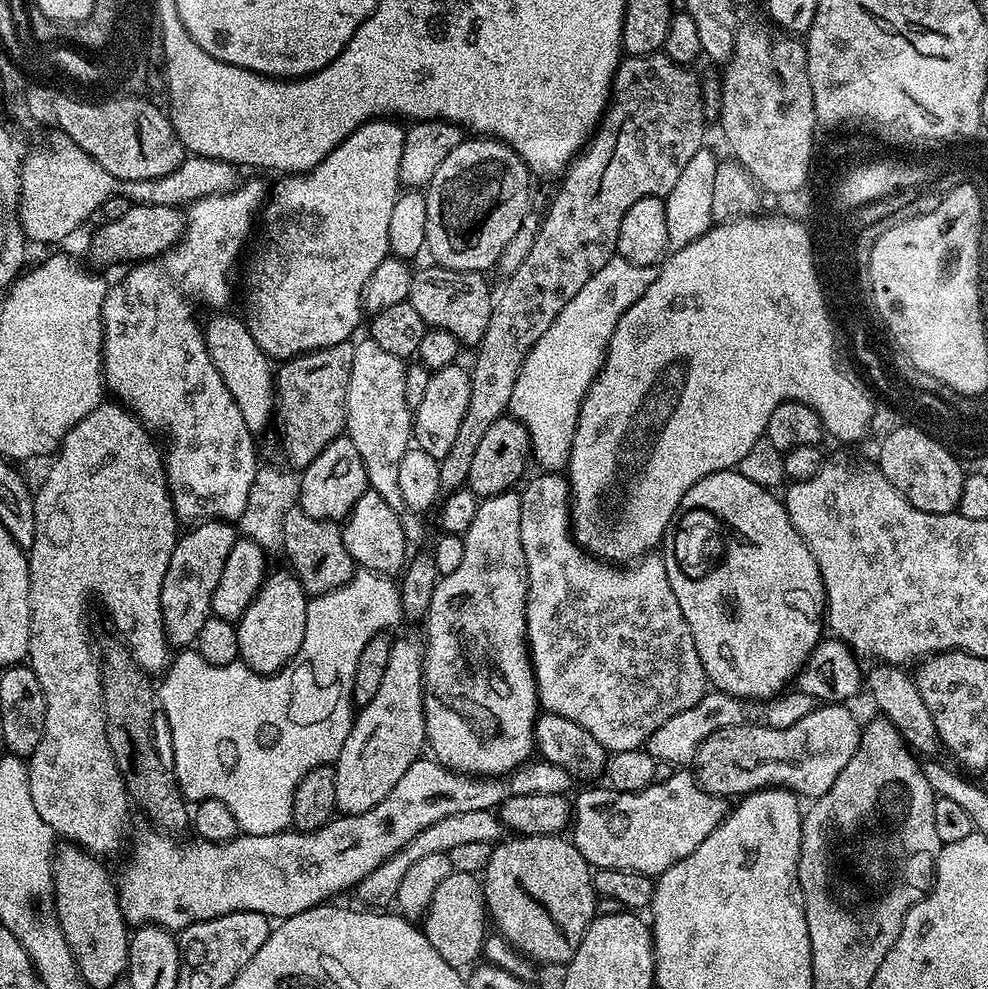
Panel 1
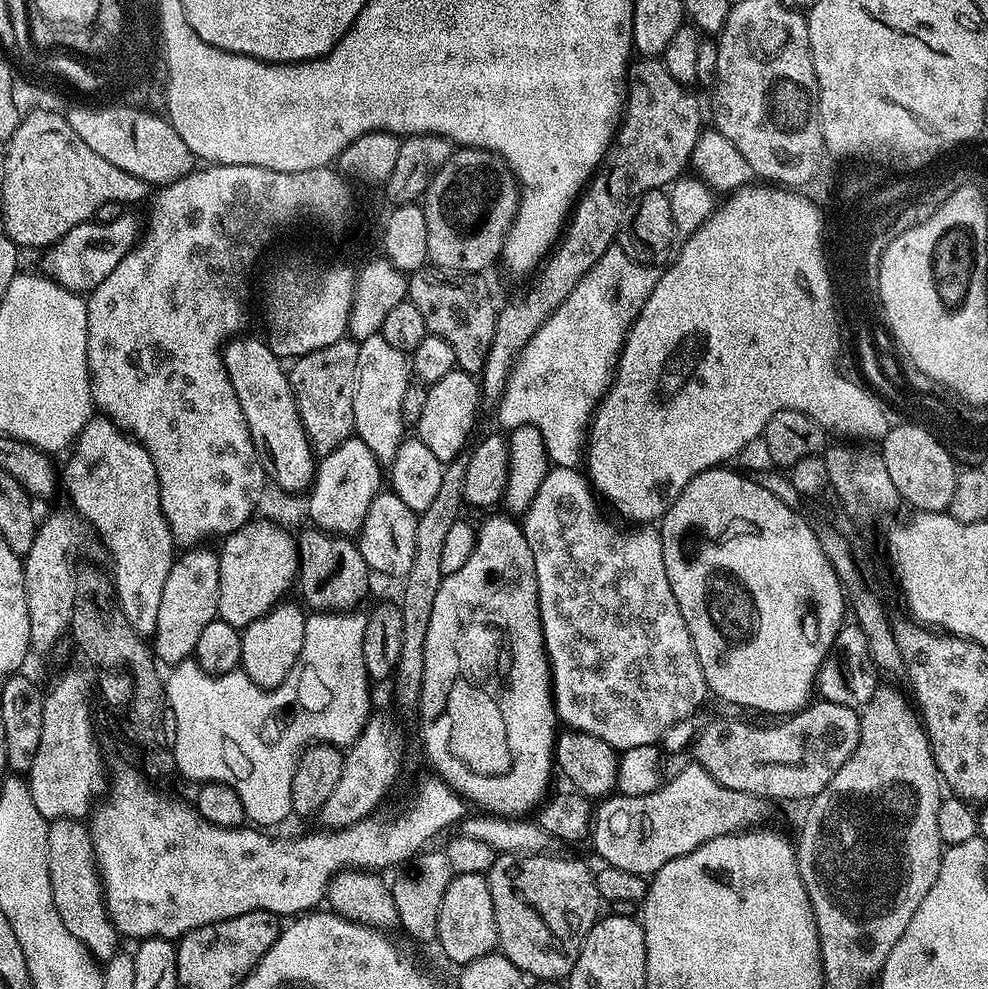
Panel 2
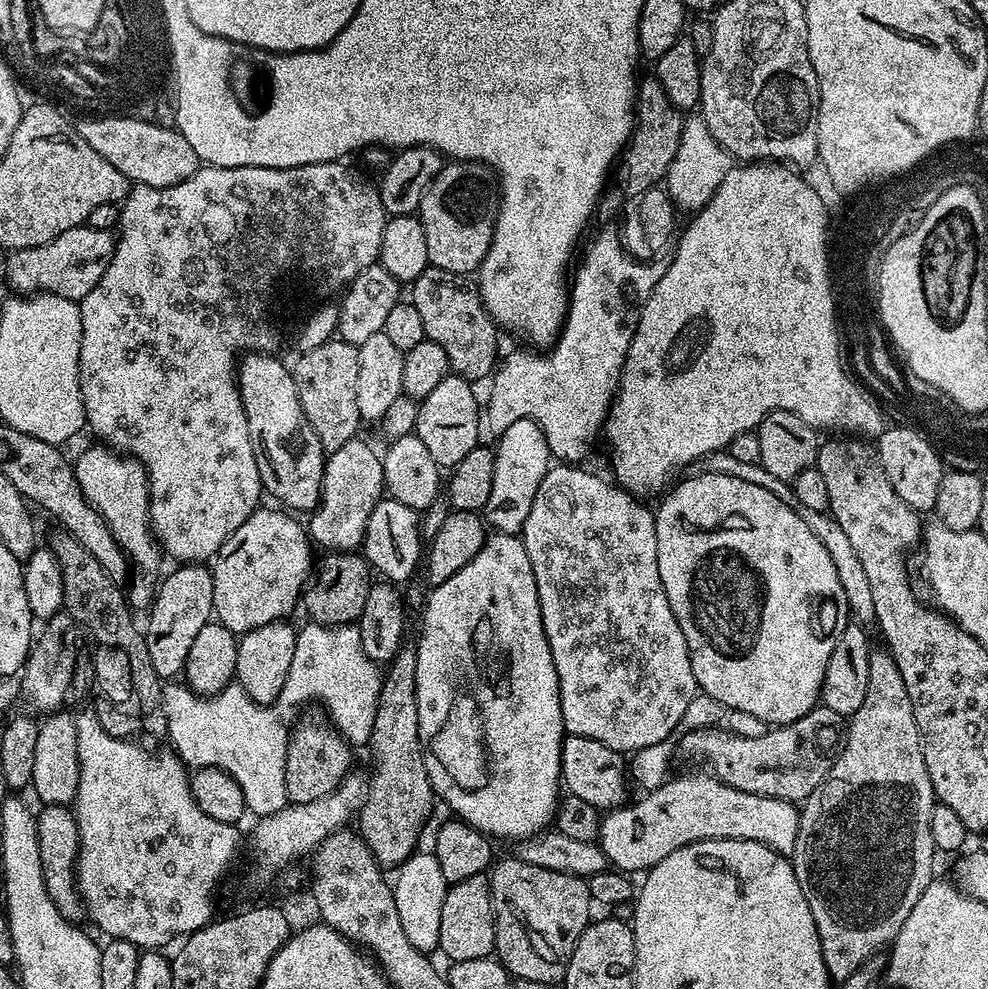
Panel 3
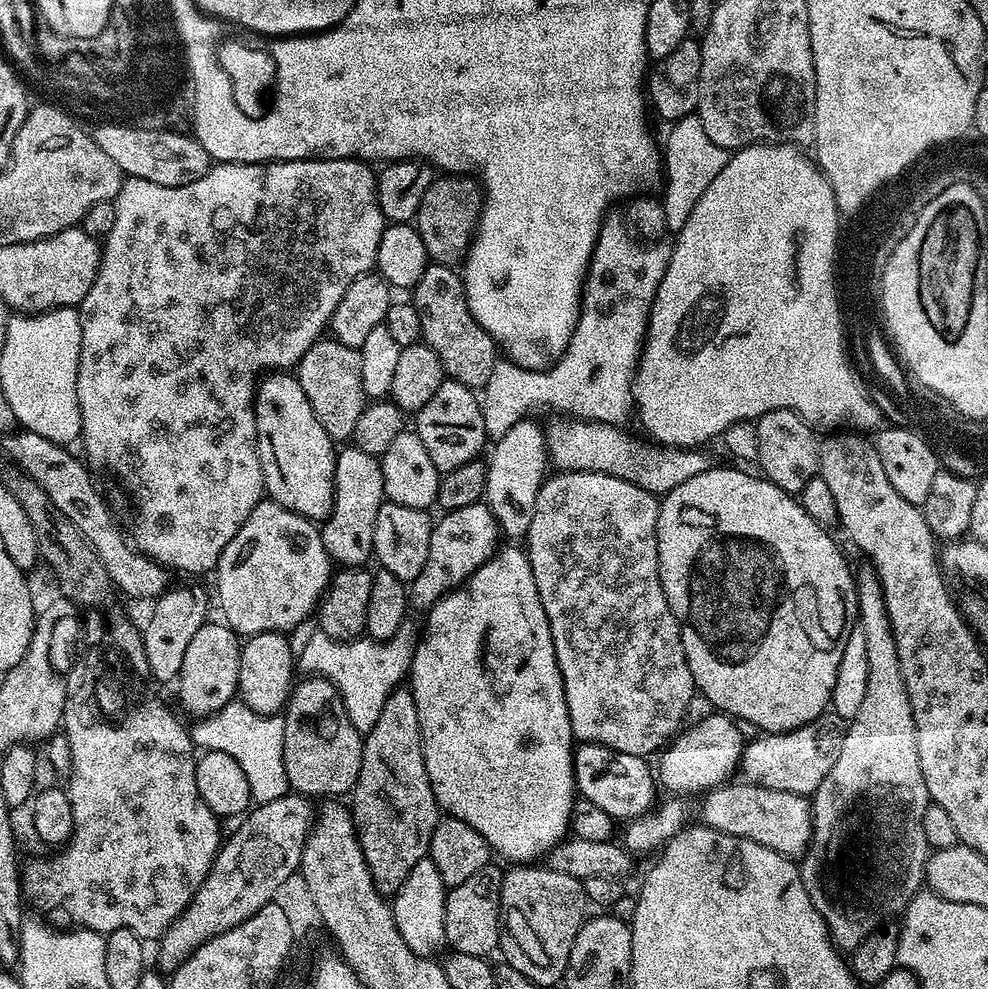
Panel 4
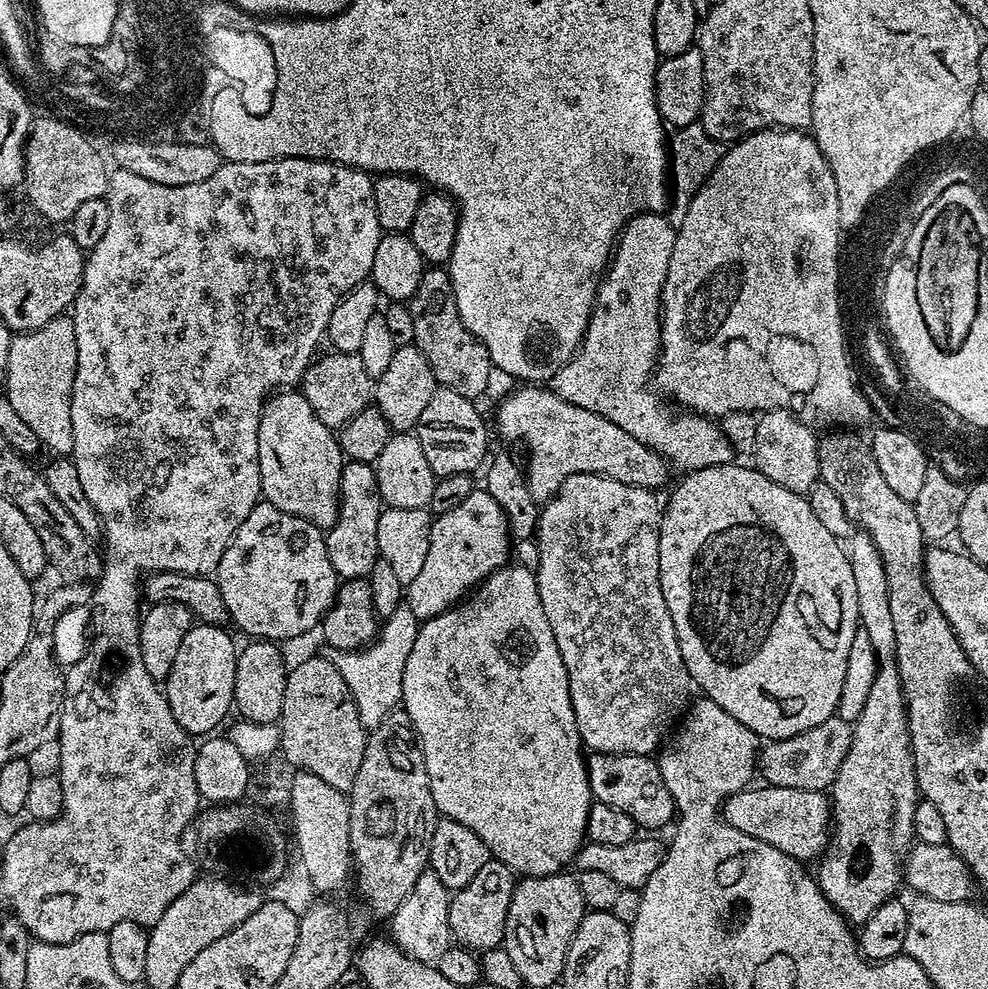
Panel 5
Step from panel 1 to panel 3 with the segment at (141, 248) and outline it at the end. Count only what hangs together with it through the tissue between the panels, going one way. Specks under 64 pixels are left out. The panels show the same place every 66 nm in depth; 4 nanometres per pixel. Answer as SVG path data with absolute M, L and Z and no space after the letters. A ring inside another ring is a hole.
M87 226L71 228L66 230L66 234L58 234L58 238L42 246L15 249L9 255L12 257L8 260L8 280L20 294L51 294L67 300L82 301L86 298L86 294L90 294L90 290L94 290L94 286L98 286L102 274L106 274L106 266L110 266L110 258L114 258L116 241L117 237L109 230Z

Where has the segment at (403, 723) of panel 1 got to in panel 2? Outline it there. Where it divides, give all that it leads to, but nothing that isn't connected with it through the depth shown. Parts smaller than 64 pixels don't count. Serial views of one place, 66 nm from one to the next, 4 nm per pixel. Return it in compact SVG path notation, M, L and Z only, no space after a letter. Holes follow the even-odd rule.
M386 713L369 715L358 738L349 744L344 752L342 774L330 790L326 802L322 802L318 813L319 827L324 830L345 828L354 822L373 815L380 804L380 799L387 792L396 776L396 767L400 764L400 736Z

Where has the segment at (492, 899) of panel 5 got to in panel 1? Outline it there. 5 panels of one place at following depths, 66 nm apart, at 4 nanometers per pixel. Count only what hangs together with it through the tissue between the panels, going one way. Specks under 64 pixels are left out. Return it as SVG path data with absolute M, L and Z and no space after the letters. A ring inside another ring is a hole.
M452 871L442 878L442 882L438 882L438 890L434 890L434 898L430 898L430 906L422 921L422 930L430 946L434 946L434 950L438 950L438 954L442 954L450 966L464 970L481 959L489 931L487 928L490 928L490 917L481 877Z

